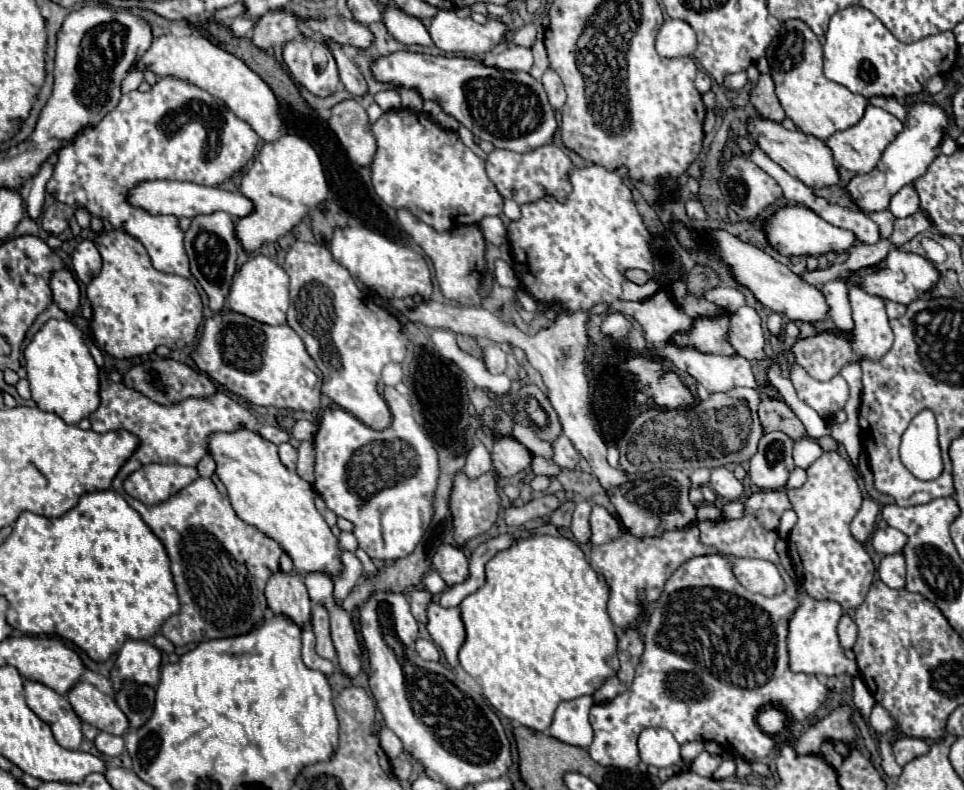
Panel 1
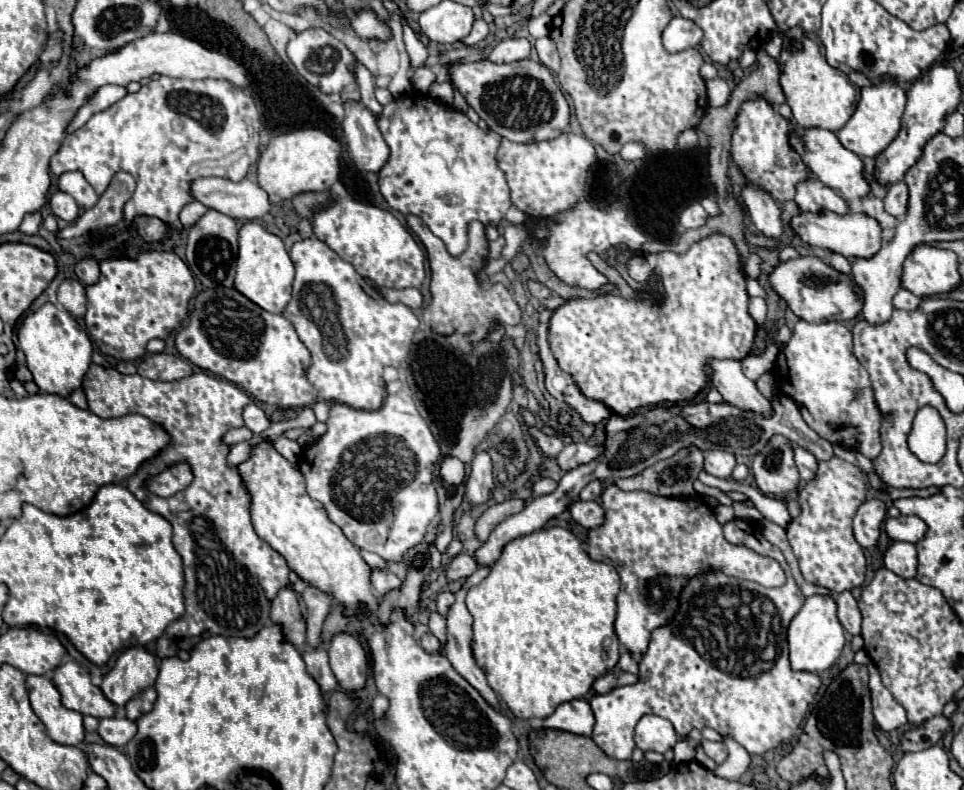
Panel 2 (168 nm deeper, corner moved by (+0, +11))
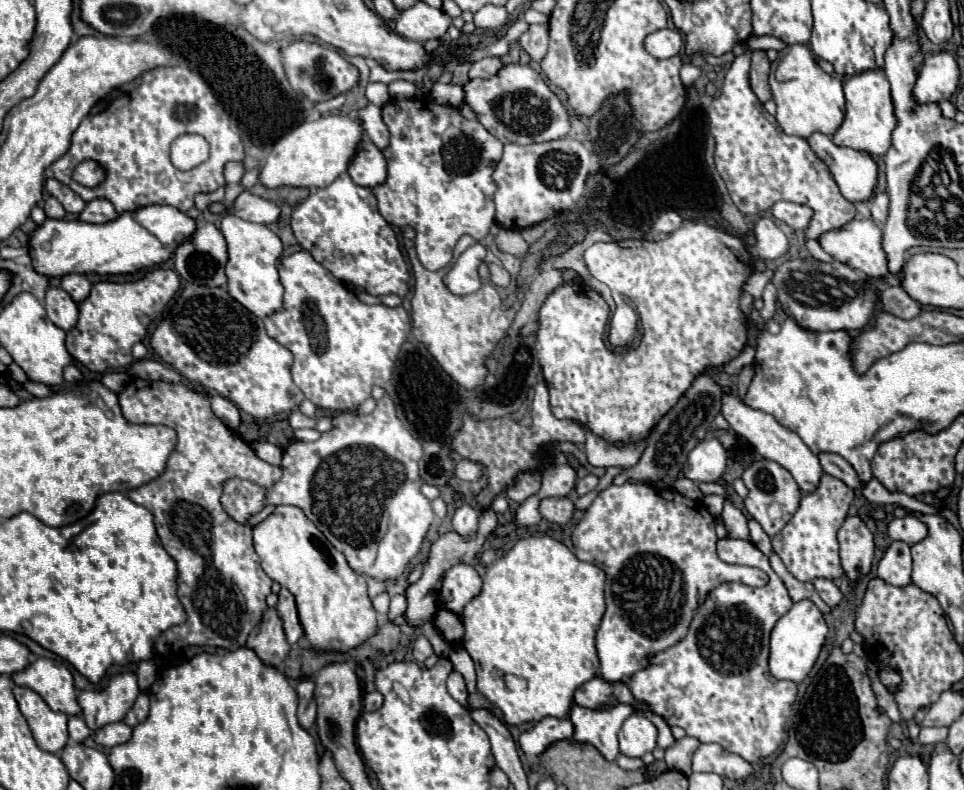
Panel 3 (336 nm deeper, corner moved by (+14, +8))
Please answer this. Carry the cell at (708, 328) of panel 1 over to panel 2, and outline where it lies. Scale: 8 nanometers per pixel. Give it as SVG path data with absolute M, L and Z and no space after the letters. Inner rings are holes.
M712 234L692 244L686 254L634 254L626 266L630 276L640 282L648 278L660 280L666 290L664 298L660 302L624 300L614 294L600 294L590 300L572 298L554 310L550 318L550 350L560 368L572 374L584 396L600 400L620 416L630 416L632 410L644 406L690 402L704 388L704 366L710 358L742 360L748 356L756 324L748 314L748 294L738 252L728 236Z

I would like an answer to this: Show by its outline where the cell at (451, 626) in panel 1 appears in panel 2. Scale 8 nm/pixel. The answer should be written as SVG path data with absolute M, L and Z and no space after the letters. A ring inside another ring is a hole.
M480 568L480 570L476 570L472 576L468 576L466 580L464 580L464 584L462 584L462 588L456 592L456 602L450 606L450 610L448 610L448 616L446 616L446 646L444 646L444 652L446 652L446 658L450 660L450 664L454 666L454 670L460 674L460 676L464 676L492 706L496 706L498 708L498 698L496 698L496 694L494 694L494 690L488 686L488 682L486 682L486 676L484 676L484 672L476 666L476 662L474 662L474 656L472 656L472 616L470 616L470 612L468 612L468 608L466 608L466 604L464 604L464 596L466 596L466 592L474 586L474 584L480 584L484 578L486 578L486 574L488 574L488 570L490 568Z

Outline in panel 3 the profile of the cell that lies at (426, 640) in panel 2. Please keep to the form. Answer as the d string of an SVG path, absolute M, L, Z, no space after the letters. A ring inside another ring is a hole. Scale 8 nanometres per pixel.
M420 635L420 637L414 641L414 659L416 659L418 663L424 663L430 655L432 655L432 645L428 643L428 639L424 639L424 635Z

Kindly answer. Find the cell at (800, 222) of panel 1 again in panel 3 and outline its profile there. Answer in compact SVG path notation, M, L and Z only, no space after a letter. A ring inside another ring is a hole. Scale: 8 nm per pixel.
M852 219L842 229L824 233L820 237L820 245L834 259L838 259L840 263L850 265L856 271L862 271L870 279L880 279L880 281L884 281L888 285L900 285L902 283L902 277L904 277L902 271L898 271L898 273L888 271L888 259L886 259L884 249L882 249L882 229L872 219Z

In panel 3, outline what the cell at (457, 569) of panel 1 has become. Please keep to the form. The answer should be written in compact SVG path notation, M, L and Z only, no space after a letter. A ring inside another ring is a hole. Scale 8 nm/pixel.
M458 563L444 575L444 583L440 589L442 605L460 615L464 605L480 593L480 587L482 587L480 573L472 565Z

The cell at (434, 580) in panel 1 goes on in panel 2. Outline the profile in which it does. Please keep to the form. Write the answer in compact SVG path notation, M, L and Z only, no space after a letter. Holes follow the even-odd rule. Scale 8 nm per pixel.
M454 517L452 522L445 528L445 530L436 539L436 548L444 553L449 545L449 543L454 539L453 528L455 525Z

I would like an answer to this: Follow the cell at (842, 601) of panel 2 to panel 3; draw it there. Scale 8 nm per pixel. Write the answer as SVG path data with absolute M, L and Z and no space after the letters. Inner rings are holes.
M814 579L812 583L814 583L816 591L820 593L820 597L824 599L824 603L828 603L832 609L842 601L842 593L834 585L834 581L830 581L830 579Z

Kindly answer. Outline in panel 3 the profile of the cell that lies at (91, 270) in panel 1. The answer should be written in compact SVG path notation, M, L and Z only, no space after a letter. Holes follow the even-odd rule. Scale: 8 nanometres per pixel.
M74 273L74 275L64 275L62 285L60 285L76 303L84 301L92 289L92 283L86 279L86 275Z

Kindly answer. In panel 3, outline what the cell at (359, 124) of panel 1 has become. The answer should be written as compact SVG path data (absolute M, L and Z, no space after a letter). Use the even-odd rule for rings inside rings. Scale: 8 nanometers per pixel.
M362 141L354 155L348 175L360 187L376 187L386 179L386 159L372 141Z

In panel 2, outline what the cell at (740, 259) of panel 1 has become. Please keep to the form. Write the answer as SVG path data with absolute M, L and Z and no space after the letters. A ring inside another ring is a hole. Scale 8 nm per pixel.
M802 256L798 260L786 260L774 266L768 274L772 290L792 308L792 312L806 322L826 320L852 320L862 310L862 296L854 280L846 274L832 270L826 262L816 256Z

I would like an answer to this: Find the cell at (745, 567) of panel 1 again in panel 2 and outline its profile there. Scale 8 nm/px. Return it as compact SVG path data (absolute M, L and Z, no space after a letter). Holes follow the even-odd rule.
M610 484L602 492L606 522L588 532L588 556L598 562L618 564L622 586L616 596L616 634L626 650L642 654L648 648L650 632L672 620L678 608L678 594L688 578L702 570L722 570L728 576L752 580L762 586L786 582L780 564L746 546L730 544L722 536L714 512L700 498L664 498L648 492L624 492Z

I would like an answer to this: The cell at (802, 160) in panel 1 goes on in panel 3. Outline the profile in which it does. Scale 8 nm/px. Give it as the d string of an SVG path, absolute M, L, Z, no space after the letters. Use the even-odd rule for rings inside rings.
M814 133L808 143L814 153L826 161L834 181L848 201L858 203L872 197L878 183L878 163L874 161L872 153L838 147L824 133Z

